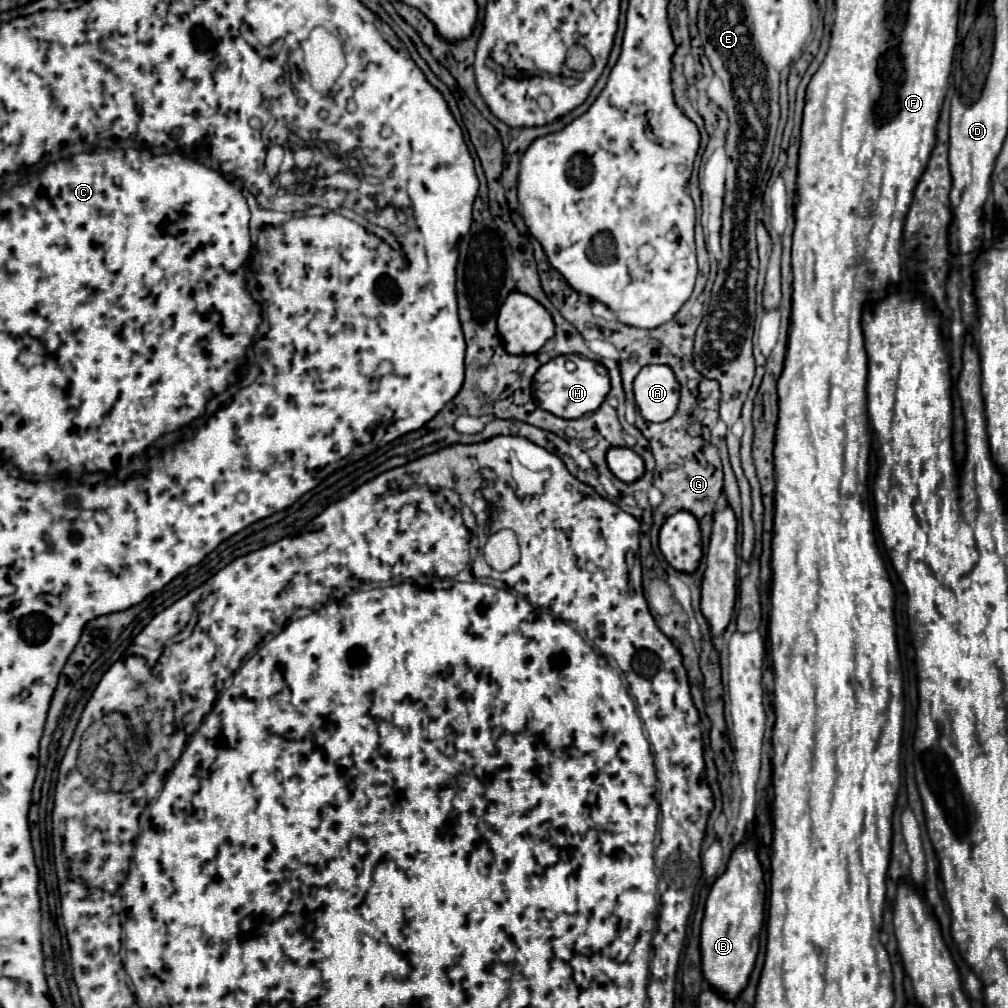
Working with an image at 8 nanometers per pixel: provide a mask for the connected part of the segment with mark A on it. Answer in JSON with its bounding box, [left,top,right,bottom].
[633,364,681,422]

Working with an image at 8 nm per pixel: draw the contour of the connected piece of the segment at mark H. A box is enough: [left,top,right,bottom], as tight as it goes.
[533,354,609,418]

